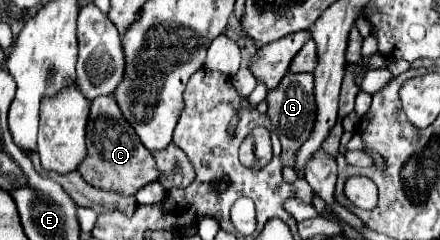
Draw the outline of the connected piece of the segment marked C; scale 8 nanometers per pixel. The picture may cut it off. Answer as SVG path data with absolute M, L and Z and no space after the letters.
M98 97L92 101L86 123L86 145L88 155L80 163L78 171L92 187L120 195L136 195L144 185L158 181L158 169L152 153L142 145L136 131L124 119L114 97Z

